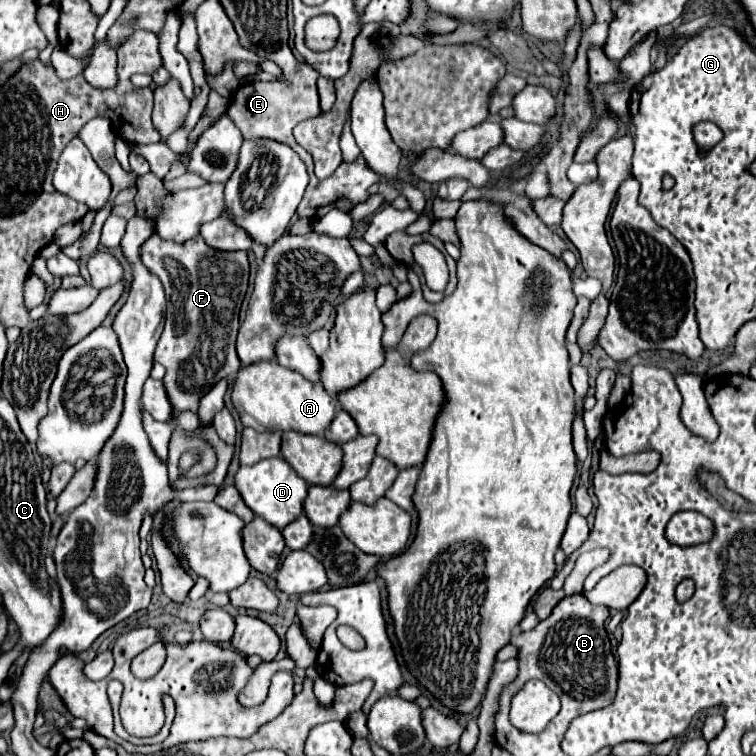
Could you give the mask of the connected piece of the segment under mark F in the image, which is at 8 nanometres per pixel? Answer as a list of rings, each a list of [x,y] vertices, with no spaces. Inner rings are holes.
[[[157,233],[151,235],[141,247],[141,261],[149,269],[149,273],[157,275],[163,283],[165,297],[167,297],[167,317],[165,317],[165,331],[155,349],[155,361],[165,367],[165,389],[169,391],[169,403],[173,403],[171,421],[181,411],[197,413],[199,399],[221,379],[235,377],[241,369],[241,361],[237,359],[235,339],[239,331],[239,311],[243,297],[247,293],[247,279],[249,279],[249,261],[247,251],[213,251],[207,243],[197,235],[185,243],[173,243],[161,239]]]

